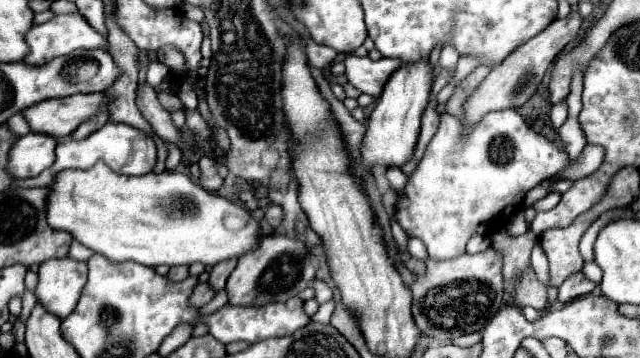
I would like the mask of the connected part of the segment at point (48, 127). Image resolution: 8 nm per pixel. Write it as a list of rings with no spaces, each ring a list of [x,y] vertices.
[[[91,93],[91,95],[69,95],[61,99],[47,99],[27,107],[21,113],[33,133],[65,139],[77,129],[79,123],[93,117],[101,107],[107,107],[105,95]]]

